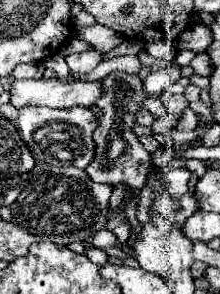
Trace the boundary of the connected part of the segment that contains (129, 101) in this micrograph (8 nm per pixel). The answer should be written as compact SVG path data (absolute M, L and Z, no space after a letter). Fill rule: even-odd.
M116 71L100 79L100 83L104 93L96 103L92 103L92 107L98 107L102 113L98 117L98 127L94 131L94 141L98 143L98 155L94 157L92 165L86 167L86 173L96 183L106 183L112 187L124 183L130 189L142 189L148 179L148 171L152 167L152 157L138 141L132 127L136 125L136 113L142 109L142 103L150 95L144 91L144 83L136 73Z

